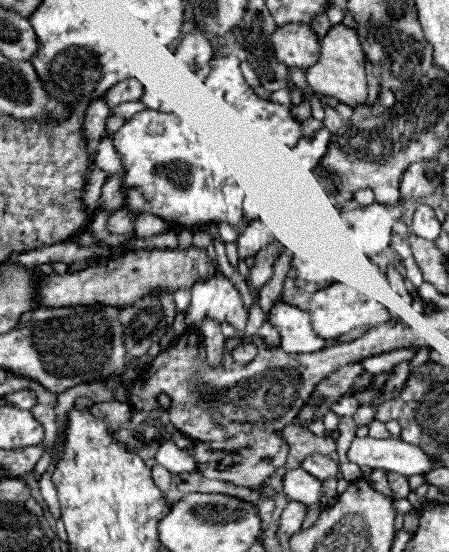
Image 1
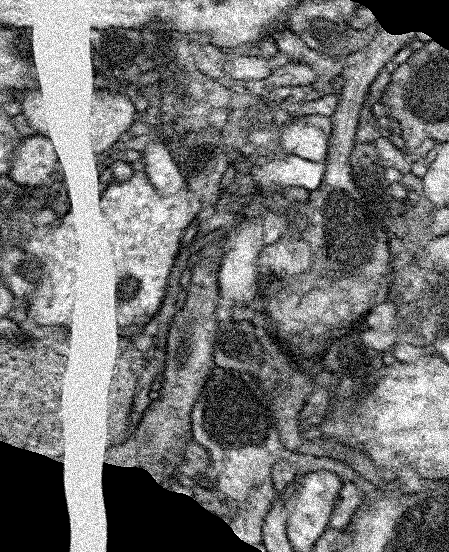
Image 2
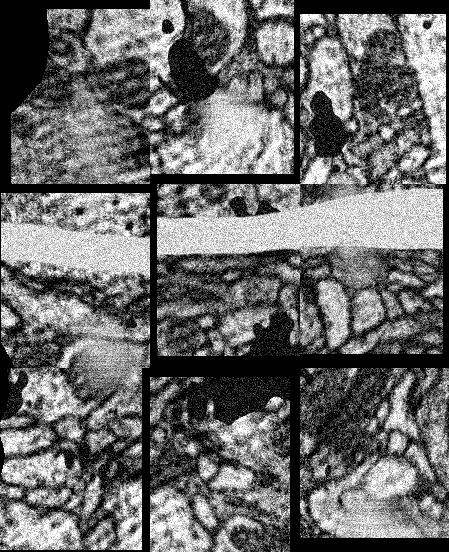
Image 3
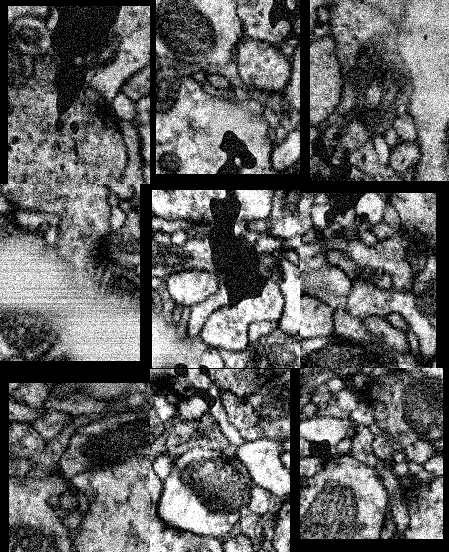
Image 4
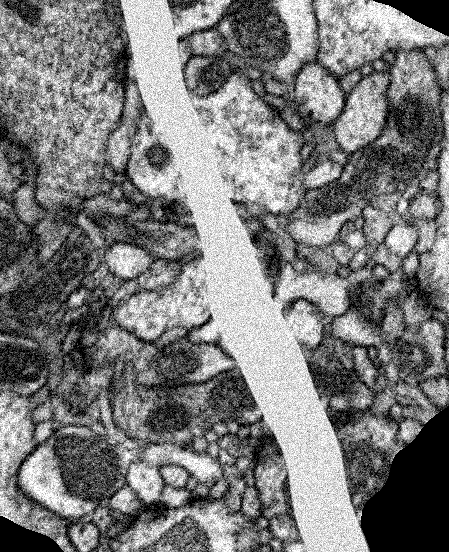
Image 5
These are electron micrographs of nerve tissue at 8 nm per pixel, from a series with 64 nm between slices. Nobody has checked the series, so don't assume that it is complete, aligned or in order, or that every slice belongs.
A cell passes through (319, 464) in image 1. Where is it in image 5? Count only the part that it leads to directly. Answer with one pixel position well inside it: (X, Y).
(177, 478)

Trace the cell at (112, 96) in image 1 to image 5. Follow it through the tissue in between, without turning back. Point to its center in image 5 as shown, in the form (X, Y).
(207, 44)

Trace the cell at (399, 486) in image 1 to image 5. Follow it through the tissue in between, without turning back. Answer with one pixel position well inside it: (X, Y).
(252, 504)

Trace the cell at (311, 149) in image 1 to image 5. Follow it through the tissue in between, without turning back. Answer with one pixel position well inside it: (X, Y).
(330, 171)

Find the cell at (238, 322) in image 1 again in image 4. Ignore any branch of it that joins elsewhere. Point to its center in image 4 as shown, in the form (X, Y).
(189, 287)

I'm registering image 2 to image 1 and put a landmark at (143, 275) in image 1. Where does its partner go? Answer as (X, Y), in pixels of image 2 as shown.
(190, 334)

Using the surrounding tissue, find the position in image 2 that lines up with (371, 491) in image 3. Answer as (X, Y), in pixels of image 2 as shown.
(443, 201)

